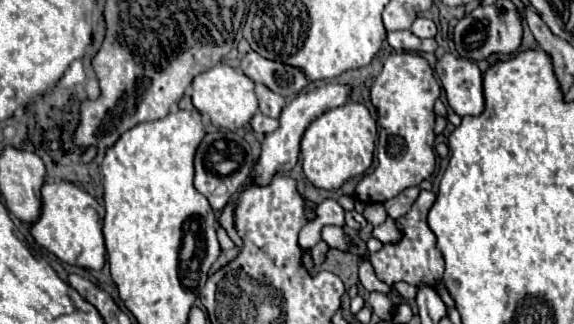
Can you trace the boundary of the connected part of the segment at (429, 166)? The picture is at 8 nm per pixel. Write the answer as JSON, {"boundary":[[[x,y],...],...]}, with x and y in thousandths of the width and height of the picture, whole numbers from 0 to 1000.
{"boundary":[[[683,160],[669,191],[662,235],[645,272],[648,321],[659,346],[662,389],[662,500],[638,537],[617,605],[634,623],[672,623],[693,605],[711,574],[728,574],[756,531],[756,315],[767,296],[767,265],[746,191],[721,160]]]}

